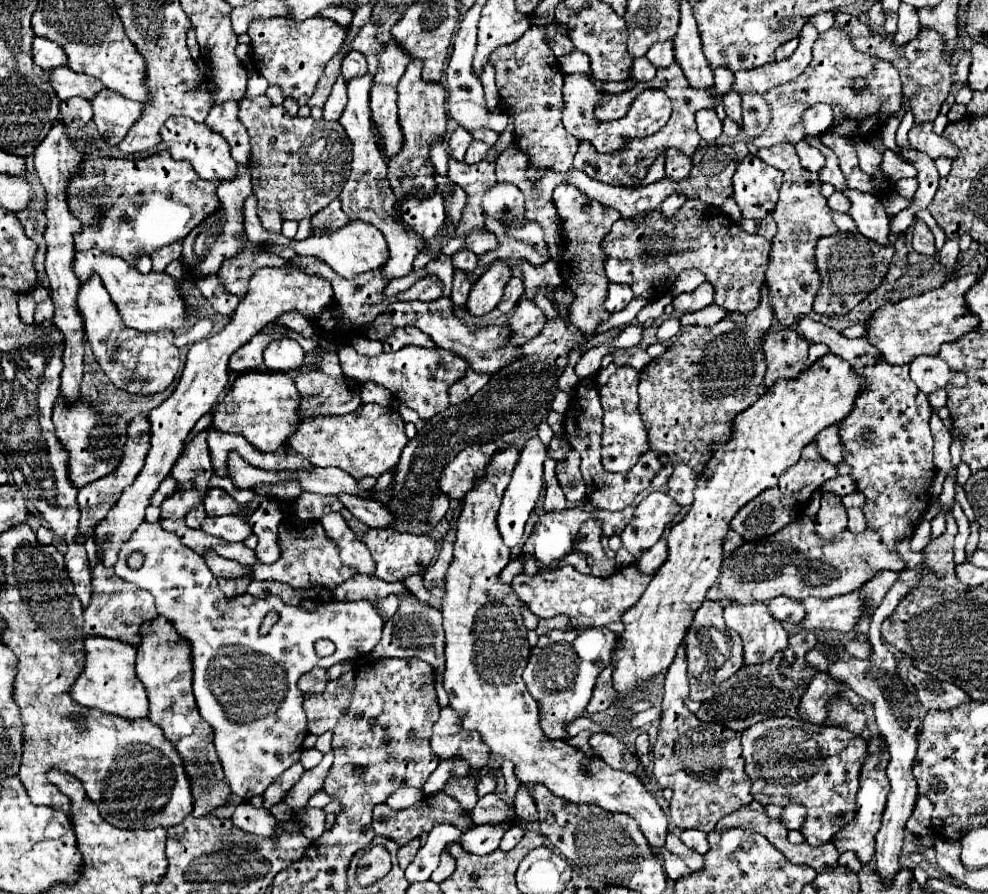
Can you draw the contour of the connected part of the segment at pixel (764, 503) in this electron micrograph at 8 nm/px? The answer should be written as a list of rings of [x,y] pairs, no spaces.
[[[812,443],[806,445],[802,449],[800,461],[796,465],[788,467],[788,471],[784,471],[784,475],[780,477],[780,481],[774,489],[764,491],[762,495],[752,499],[748,505],[744,505],[742,511],[738,511],[738,515],[732,519],[732,529],[736,533],[740,533],[742,537],[746,537],[746,541],[752,541],[752,539],[762,539],[766,535],[778,531],[780,527],[786,527],[790,521],[798,519],[804,513],[804,507],[806,507],[812,491],[834,477],[838,477],[838,467],[828,463],[826,459],[822,459],[822,455],[816,453],[816,445],[812,445]]]

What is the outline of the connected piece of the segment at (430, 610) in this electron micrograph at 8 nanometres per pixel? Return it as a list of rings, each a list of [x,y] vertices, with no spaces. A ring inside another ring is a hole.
[[[404,589],[398,593],[400,609],[396,611],[394,619],[386,621],[380,643],[368,653],[372,659],[384,657],[416,657],[432,665],[434,671],[444,671],[444,629],[442,629],[442,613],[426,603],[420,603],[414,595],[408,595]]]

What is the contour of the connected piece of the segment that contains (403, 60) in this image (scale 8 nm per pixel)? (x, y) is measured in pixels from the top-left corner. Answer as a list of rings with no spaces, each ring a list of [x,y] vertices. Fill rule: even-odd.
[[[390,39],[378,57],[380,69],[374,77],[374,85],[398,85],[398,81],[404,75],[404,69],[410,61],[412,61],[412,57],[402,47],[398,47],[398,43],[394,39]]]

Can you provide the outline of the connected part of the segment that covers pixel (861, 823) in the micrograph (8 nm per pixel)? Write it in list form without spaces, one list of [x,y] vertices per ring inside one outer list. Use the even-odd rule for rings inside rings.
[[[884,753],[882,757],[868,757],[864,767],[862,767],[862,775],[860,775],[860,789],[858,789],[858,795],[856,795],[856,805],[858,805],[858,811],[856,811],[856,819],[846,825],[838,835],[836,839],[832,839],[834,847],[838,847],[838,853],[846,853],[846,851],[854,851],[856,857],[866,865],[872,855],[874,855],[874,835],[878,833],[880,829],[880,823],[882,823],[882,811],[884,811],[884,805],[886,805],[886,795],[890,791],[890,783],[886,779],[886,767],[888,767],[888,753]]]

